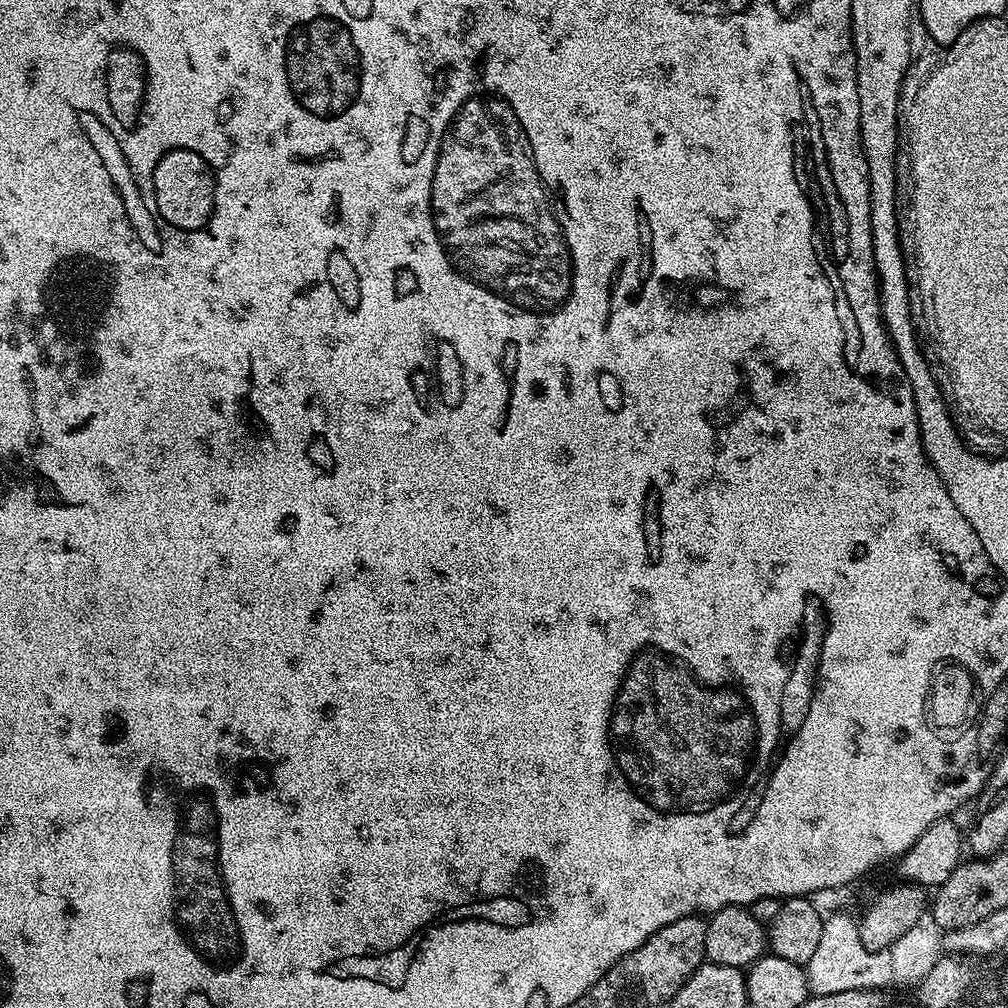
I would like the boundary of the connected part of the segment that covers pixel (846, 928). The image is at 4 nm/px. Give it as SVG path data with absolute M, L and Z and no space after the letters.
M836 912L825 919L822 938L818 941L818 951L811 956L806 971L808 991L814 996L842 994L842 990L884 990L887 984L893 983L890 952L866 950L866 946L862 946L857 921L851 920L844 912Z

